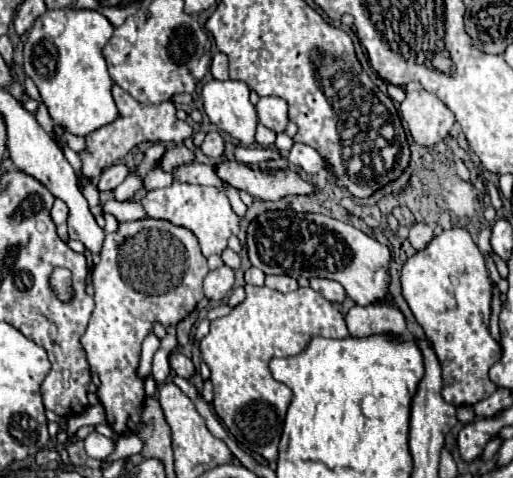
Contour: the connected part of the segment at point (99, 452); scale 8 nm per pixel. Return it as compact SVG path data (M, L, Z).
M91 432L83 442L85 442L87 456L91 456L95 460L105 460L115 450L115 440L107 438L99 432Z

